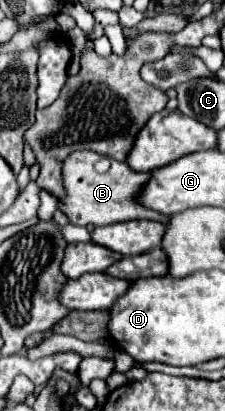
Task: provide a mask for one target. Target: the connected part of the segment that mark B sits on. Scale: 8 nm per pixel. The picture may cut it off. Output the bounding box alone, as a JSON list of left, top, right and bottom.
[58,150,168,226]

